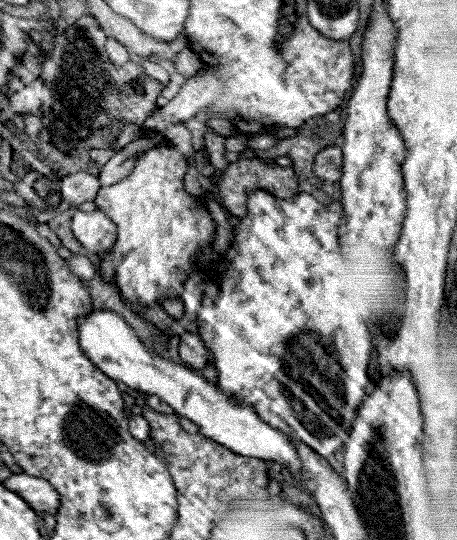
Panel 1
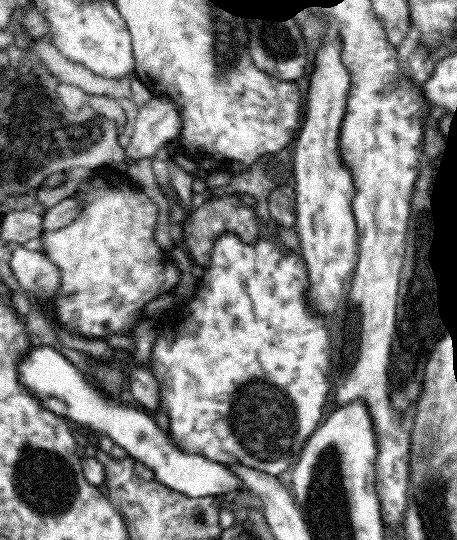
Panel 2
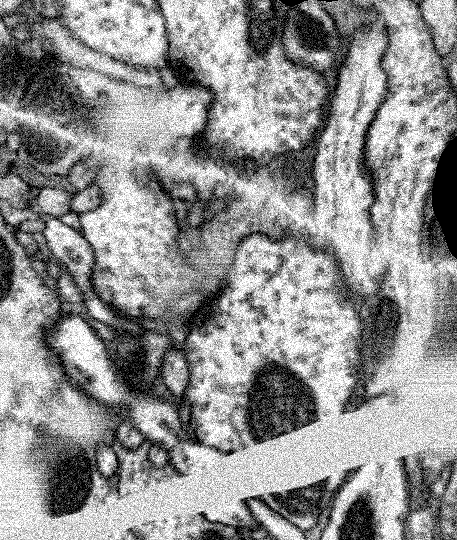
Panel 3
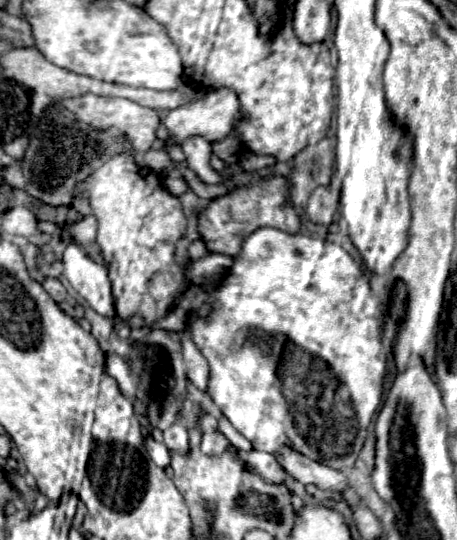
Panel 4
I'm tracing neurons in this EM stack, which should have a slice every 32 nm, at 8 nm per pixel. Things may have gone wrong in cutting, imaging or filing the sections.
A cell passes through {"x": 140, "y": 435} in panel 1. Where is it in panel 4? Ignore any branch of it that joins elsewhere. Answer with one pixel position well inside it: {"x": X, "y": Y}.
{"x": 160, "y": 455}

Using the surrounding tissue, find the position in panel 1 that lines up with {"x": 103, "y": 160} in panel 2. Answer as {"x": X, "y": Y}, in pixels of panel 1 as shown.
{"x": 144, "y": 119}

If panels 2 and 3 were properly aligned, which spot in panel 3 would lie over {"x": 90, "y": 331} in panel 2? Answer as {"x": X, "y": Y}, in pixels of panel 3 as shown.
{"x": 126, "y": 311}

